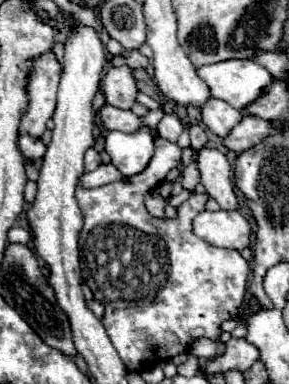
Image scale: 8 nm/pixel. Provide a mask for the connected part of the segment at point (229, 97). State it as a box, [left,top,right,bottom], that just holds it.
[197,60,273,110]

